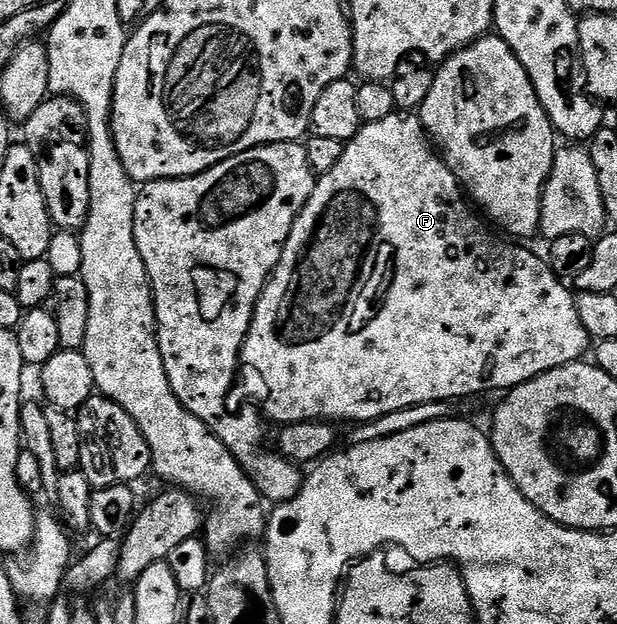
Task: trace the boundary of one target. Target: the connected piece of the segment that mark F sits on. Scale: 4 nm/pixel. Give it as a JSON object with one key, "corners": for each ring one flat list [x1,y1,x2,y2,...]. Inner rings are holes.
{"corners":[[393,114,390,118,382,118,382,122,364,124,360,131,357,132,356,137,345,143,344,153,342,154,342,159,338,161,338,166,334,166,334,170,323,173,323,175,317,179,314,190,306,202,306,206,300,211,298,218,294,222,294,226,290,230,290,238,282,250,282,258,278,262,278,266,272,271,272,277,269,278,268,285,262,290,262,294,258,298,256,309,254,310,254,318,250,322,250,330,246,334,246,342,244,343,242,353,242,384,244,380,245,394,253,396,256,400,260,400,256,402,258,402,261,413,263,413,269,421,277,420,277,425,280,426,293,424,294,422,306,422,307,420,327,420,329,422,352,420,351,422,363,422,365,420,377,420,386,414,390,414,394,410,406,410,410,406,418,406,419,404,429,404,430,402,438,402,439,400,455,402,455,400,462,399,463,396,476,396,479,392,492,392,495,388,511,390,517,388,520,384,526,383,527,380,534,379,535,376,541,376,550,370,554,370,558,366,577,363,577,361,583,357,580,355,582,355,587,348,589,351,590,337,586,326,582,326,582,318,578,318,578,306,576,305,576,296,574,295,573,289,569,287,565,281,561,280,560,277,552,273,552,268,548,265,548,261,543,255,535,256,530,249,519,248,519,246,516,245,519,243,509,242,507,239,504,239,505,241,499,240,499,238,495,236,497,233,493,231,491,227,488,229,487,226,489,227,489,225,477,215,473,205,466,199,456,175,453,174,448,168,448,165,445,164,443,155,437,151,428,133,424,131,424,123,420,121,419,115]]}

